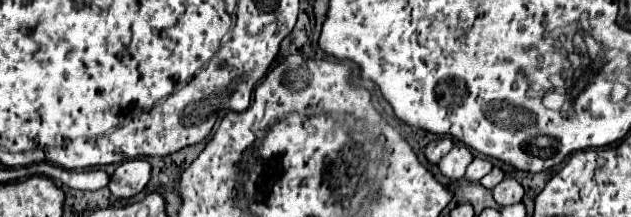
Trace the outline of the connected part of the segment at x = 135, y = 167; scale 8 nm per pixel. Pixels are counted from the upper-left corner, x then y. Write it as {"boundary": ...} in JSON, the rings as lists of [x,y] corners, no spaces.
{"boundary":[[[131,159],[131,161],[123,161],[115,169],[107,187],[115,197],[129,199],[145,189],[149,177],[151,177],[151,165],[143,159]]]}

